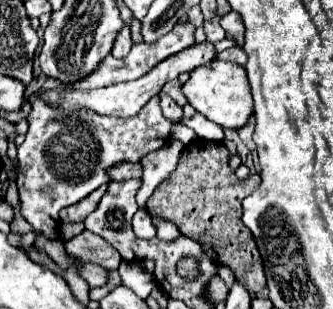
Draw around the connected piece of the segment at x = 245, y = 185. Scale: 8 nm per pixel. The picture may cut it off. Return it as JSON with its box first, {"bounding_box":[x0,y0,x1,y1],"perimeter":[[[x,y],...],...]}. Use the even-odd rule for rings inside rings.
{"bounding_box":[147,139,267,293],"perimeter":[[[199,139],[183,149],[175,173],[157,185],[147,201],[147,211],[173,221],[185,237],[201,243],[207,257],[229,265],[249,293],[261,293],[267,287],[263,259],[255,245],[253,233],[249,233],[241,221],[241,201],[257,187],[259,175],[253,175],[253,179],[235,177],[233,169],[229,167],[229,151],[223,143]]]}

